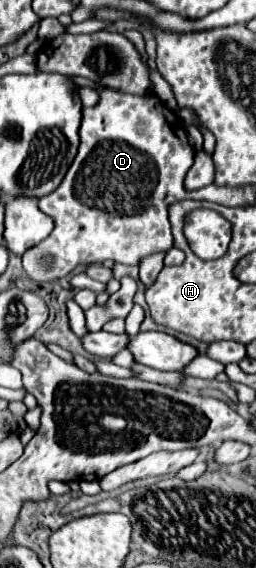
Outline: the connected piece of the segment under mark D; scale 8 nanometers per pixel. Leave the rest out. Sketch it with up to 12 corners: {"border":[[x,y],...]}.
{"border":[[101,87],[39,199],[33,281],[169,251],[167,207],[217,199],[157,95]]}

